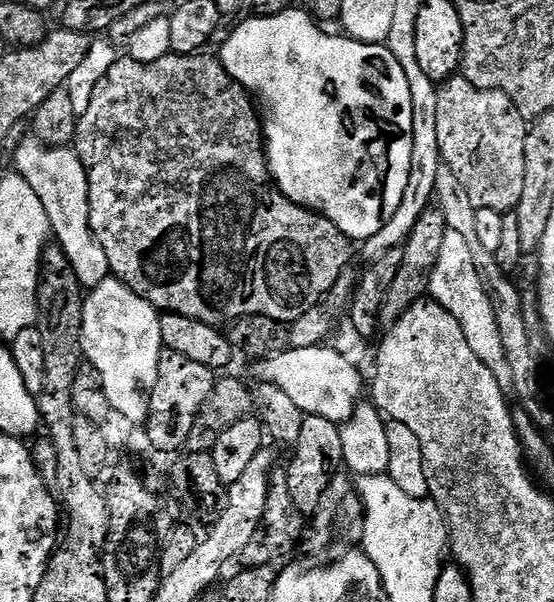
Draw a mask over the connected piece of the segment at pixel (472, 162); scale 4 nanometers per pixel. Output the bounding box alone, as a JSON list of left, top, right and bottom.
[438,74,529,213]

